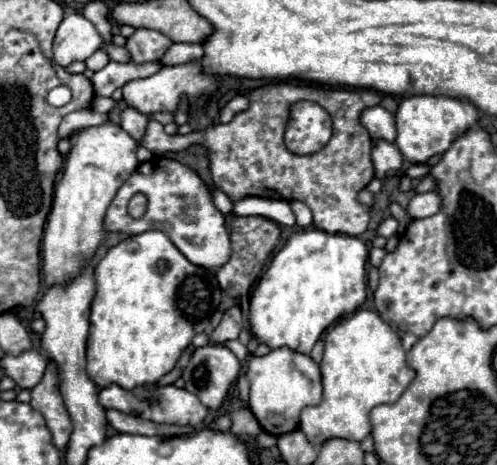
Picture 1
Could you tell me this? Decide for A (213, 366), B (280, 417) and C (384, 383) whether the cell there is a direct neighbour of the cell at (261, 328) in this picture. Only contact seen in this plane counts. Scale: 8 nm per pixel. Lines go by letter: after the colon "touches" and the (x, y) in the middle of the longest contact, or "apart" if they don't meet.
A: apart
B: touches (291, 349)
C: touches (339, 320)

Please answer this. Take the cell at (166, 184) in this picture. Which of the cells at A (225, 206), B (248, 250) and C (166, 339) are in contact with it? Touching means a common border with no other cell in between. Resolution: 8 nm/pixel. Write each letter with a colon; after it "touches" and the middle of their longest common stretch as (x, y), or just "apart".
A: touches (215, 205)
B: touches (230, 251)
C: touches (175, 247)

